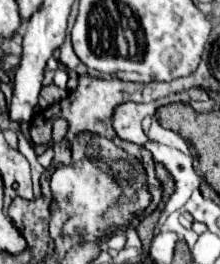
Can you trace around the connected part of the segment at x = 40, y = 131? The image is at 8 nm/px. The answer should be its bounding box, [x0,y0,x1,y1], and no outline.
[31,76,187,168]

